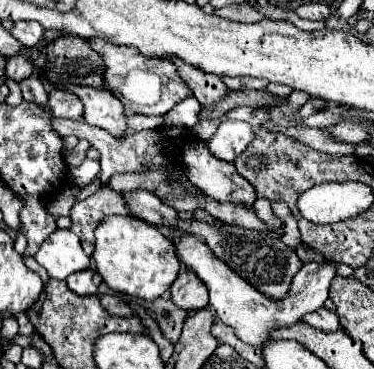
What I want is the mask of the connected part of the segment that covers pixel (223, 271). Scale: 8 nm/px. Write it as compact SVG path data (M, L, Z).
M173 230L173 244L177 248L177 256L185 262L187 268L191 268L207 286L209 290L209 304L213 306L217 318L227 324L229 328L233 328L235 336L241 342L247 342L249 346L255 348L265 348L271 342L271 332L277 328L287 328L293 326L297 322L303 322L305 314L311 314L315 310L319 310L323 306L323 302L327 300L327 292L329 292L329 284L335 278L335 268L329 266L327 262L317 264L303 264L303 268L295 274L293 284L289 288L289 294L285 298L269 298L265 294L261 294L257 288L253 288L249 282L245 282L237 272L233 272L225 262L221 262L211 250L209 246L205 246L203 240L195 238L189 232L179 232Z

